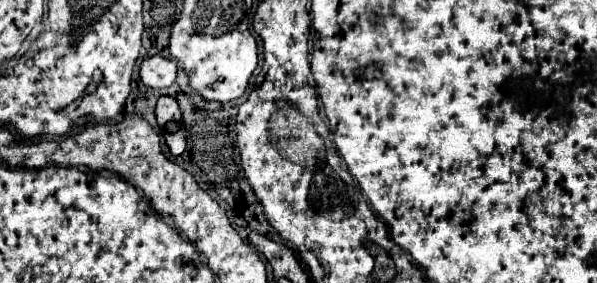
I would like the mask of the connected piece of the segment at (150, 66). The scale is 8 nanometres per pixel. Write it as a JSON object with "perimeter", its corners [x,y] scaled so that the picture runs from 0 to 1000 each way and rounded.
{"perimeter":[[[273,198],[243,205],[236,226],[236,290],[250,311],[280,311],[293,290],[296,226]]]}

